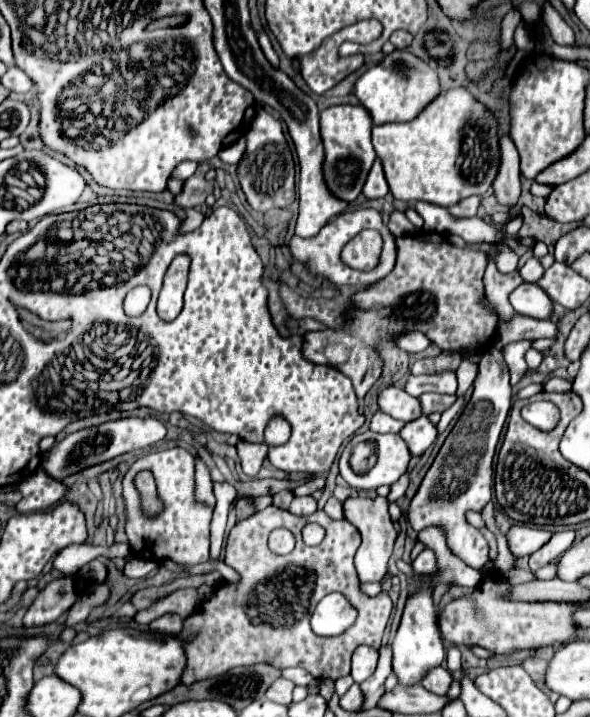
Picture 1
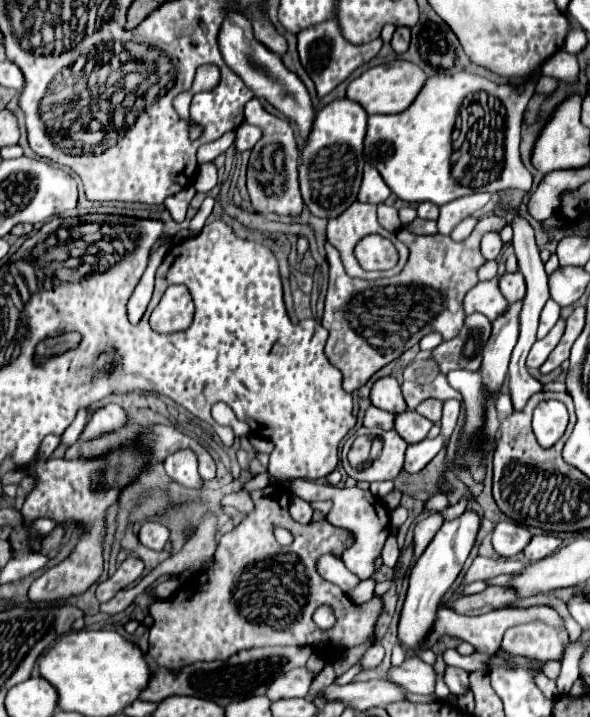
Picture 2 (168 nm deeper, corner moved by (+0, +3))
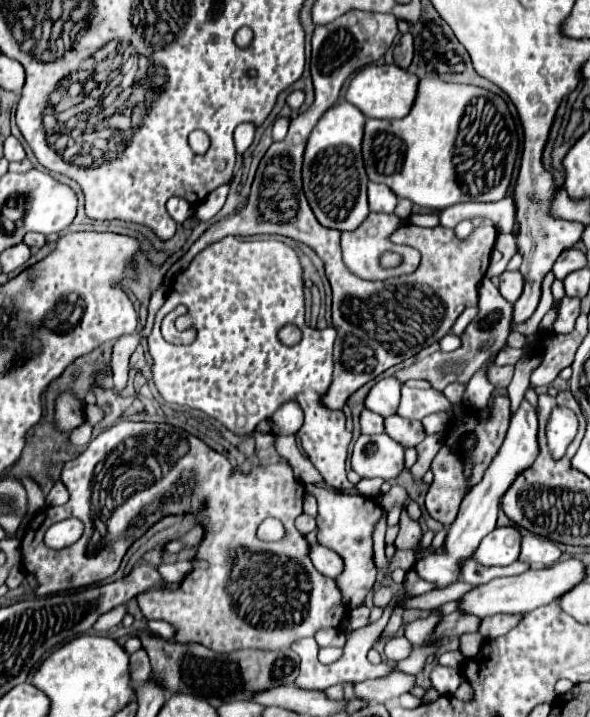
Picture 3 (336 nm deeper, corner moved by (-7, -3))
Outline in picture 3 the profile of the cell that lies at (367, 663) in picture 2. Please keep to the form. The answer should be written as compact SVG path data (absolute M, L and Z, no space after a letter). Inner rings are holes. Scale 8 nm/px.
M393 636L385 644L385 656L389 662L399 662L399 660L407 658L407 654L411 654L411 650L413 650L413 644L405 636Z

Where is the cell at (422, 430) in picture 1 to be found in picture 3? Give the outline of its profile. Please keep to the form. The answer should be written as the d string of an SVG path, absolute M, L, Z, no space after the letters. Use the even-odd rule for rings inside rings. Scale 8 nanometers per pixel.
M397 414L385 418L385 432L403 448L415 448L425 438L425 428L421 422L405 420Z

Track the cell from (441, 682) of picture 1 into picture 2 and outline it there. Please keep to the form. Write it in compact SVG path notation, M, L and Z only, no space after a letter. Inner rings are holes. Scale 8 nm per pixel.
M418 656L406 658L398 668L392 668L388 678L412 694L432 694L436 686L434 668Z

